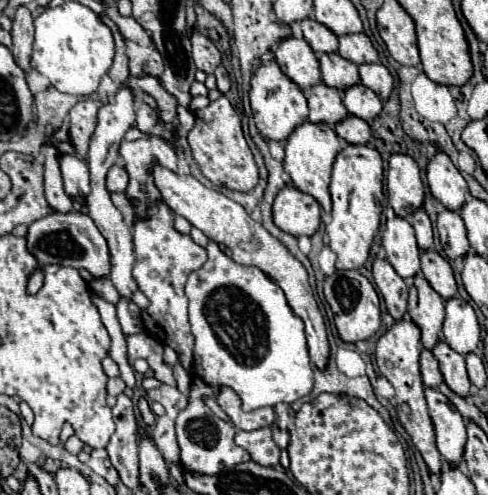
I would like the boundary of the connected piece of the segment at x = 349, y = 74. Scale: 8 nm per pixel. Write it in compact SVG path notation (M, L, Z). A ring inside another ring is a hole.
M338 52L334 54L318 54L322 82L334 88L348 88L360 82L358 66L354 62L346 62Z

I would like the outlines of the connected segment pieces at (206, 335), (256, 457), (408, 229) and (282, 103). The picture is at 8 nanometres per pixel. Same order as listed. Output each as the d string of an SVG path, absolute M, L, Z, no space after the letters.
M214 240L208 242L206 252L206 264L192 272L186 282L190 326L196 338L194 370L208 384L230 386L240 396L246 412L278 402L292 404L310 394L314 374L304 324L292 314L282 288L260 268L236 264Z
M258 428L258 430L238 430L236 432L236 444L240 448L244 448L254 462L262 464L262 466L276 466L278 458L280 458L280 448L274 444L272 440L272 430L266 428Z
M400 216L388 218L382 232L382 246L386 250L386 260L402 278L410 278L420 272L420 250L414 238L414 228L408 220Z
M276 58L268 62L260 62L252 76L250 88L250 104L254 112L254 122L264 138L270 140L286 140L296 126L308 120L308 102L298 84L294 84L286 74L282 74Z

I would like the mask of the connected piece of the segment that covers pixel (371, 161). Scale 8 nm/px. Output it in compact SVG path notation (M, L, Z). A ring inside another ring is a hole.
M346 146L338 152L332 166L332 222L326 226L328 246L338 254L336 268L352 270L364 266L374 234L380 226L380 214L385 197L383 194L384 164L380 152L370 146Z

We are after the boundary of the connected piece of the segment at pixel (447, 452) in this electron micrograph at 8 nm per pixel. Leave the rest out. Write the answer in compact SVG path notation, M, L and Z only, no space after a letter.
M426 388L424 392L426 392L434 432L436 432L438 452L446 458L448 464L458 466L464 452L464 444L466 444L464 418L440 390Z

